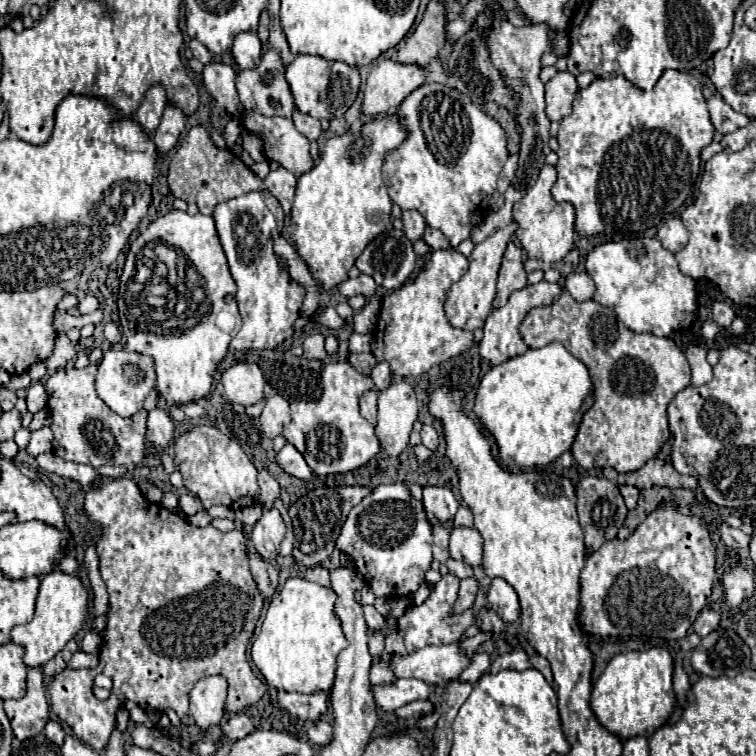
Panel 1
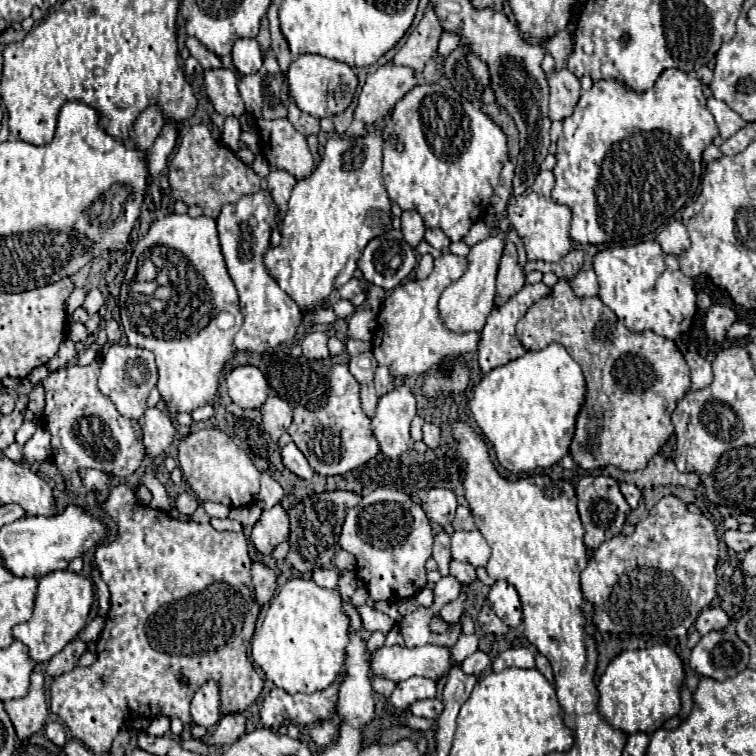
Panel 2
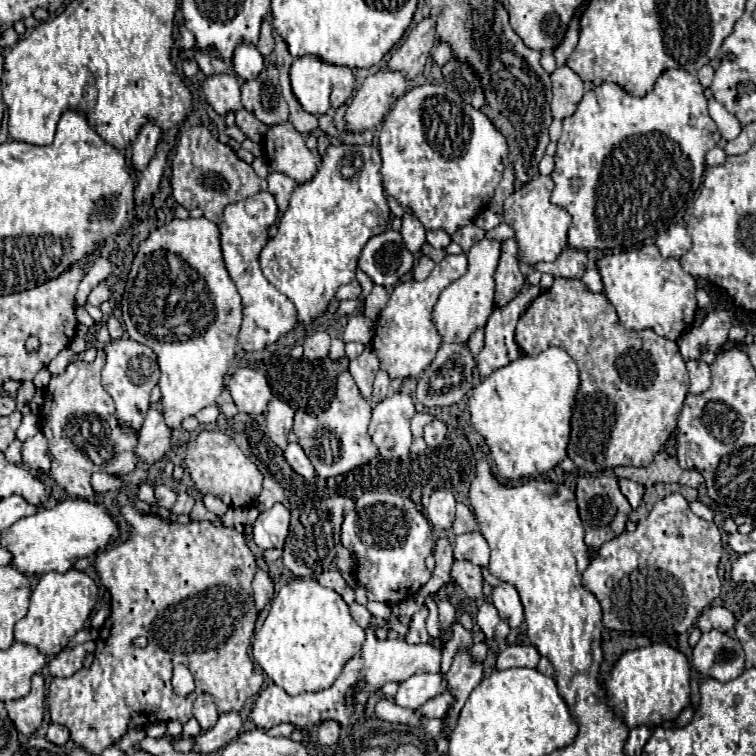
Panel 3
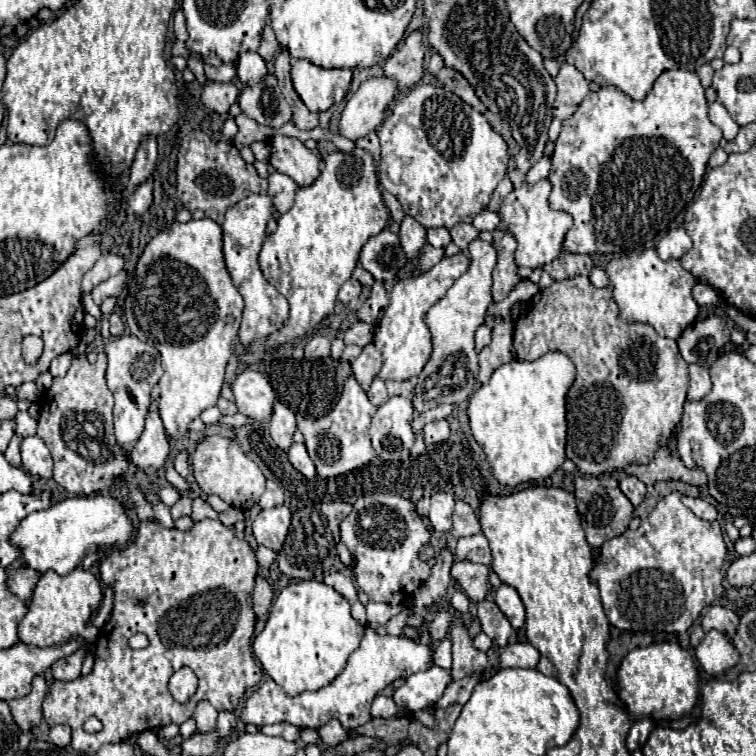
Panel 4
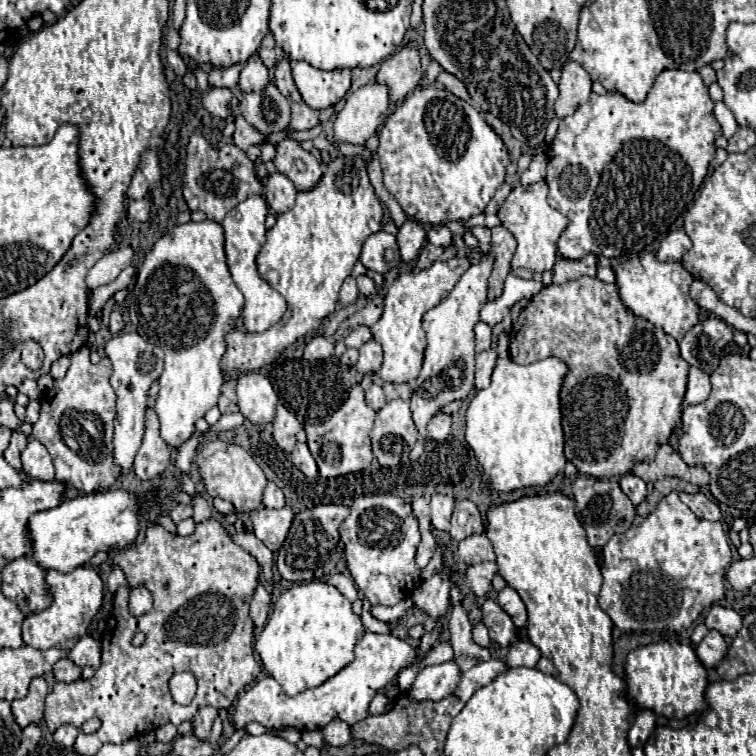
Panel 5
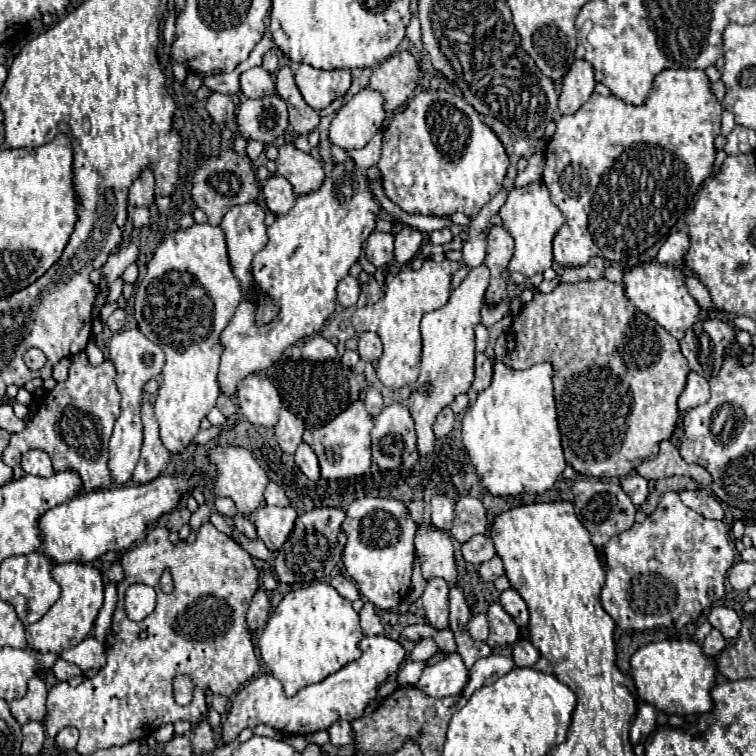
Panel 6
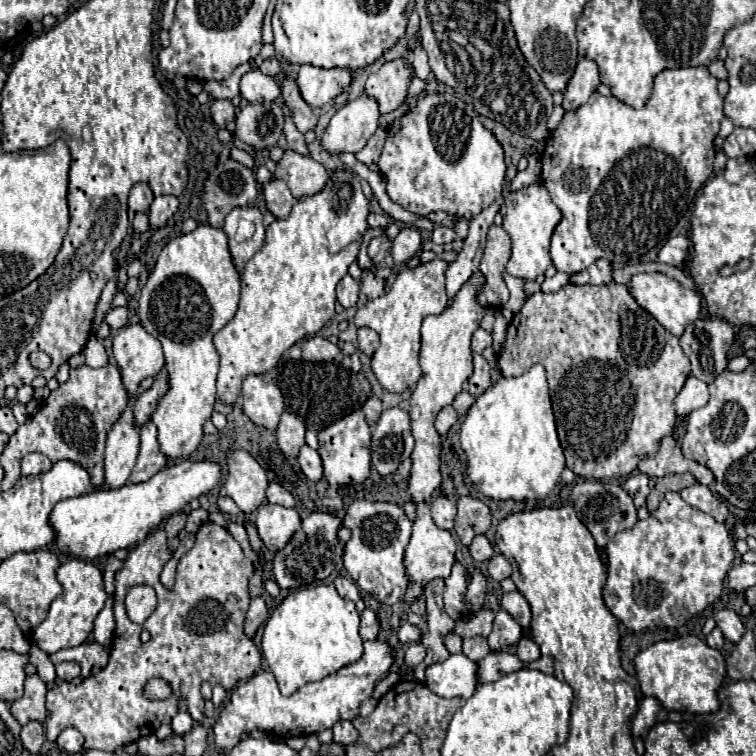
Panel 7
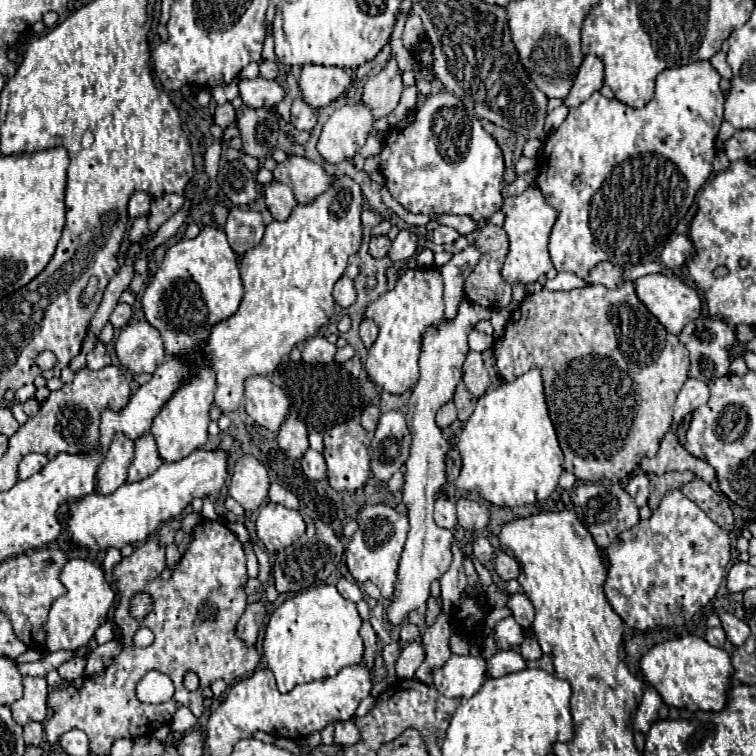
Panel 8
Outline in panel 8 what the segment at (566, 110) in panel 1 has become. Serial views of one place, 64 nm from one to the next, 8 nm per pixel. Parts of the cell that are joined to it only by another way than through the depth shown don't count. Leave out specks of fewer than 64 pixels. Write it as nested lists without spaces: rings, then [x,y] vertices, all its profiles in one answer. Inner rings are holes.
[[[586,56],[580,72],[574,80],[574,86],[570,90],[570,94],[566,96],[564,104],[566,106],[580,106],[584,100],[590,98],[592,92],[600,90],[604,84],[604,64],[598,56]]]

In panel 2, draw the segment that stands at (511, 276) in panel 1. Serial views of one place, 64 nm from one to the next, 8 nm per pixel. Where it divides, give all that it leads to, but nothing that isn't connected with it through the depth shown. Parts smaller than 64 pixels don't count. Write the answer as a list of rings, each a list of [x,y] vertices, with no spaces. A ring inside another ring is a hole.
[[[506,242],[502,262],[498,268],[498,278],[496,278],[496,306],[502,306],[512,298],[516,292],[522,290],[526,284],[526,276],[522,268],[518,266],[518,254],[514,242]]]

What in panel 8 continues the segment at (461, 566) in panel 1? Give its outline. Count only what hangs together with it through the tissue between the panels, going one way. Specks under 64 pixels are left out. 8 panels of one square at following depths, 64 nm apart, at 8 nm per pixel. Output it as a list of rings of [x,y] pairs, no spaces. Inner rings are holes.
[[[500,552],[496,558],[494,558],[494,570],[498,572],[498,576],[502,578],[502,580],[512,580],[512,578],[518,578],[518,574],[520,574],[520,564],[512,558],[512,556],[508,556],[506,552]]]

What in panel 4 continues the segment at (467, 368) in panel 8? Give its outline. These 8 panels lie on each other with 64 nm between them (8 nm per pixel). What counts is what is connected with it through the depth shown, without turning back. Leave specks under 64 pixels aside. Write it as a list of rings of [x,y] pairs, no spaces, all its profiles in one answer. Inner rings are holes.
[[[502,318],[492,320],[492,342],[478,354],[478,380],[480,384],[486,384],[490,380],[490,374],[502,366],[504,362],[510,362],[514,358],[512,350],[512,330],[514,324],[506,324]]]

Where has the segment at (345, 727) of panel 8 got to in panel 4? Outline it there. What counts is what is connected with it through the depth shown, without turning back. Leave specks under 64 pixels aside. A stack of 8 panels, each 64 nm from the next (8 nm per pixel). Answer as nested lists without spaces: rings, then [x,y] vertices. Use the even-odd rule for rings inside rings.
[[[330,720],[318,732],[320,732],[322,742],[330,744],[330,746],[336,746],[336,744],[340,744],[340,742],[346,740],[346,730],[342,728],[342,724],[338,720]]]

